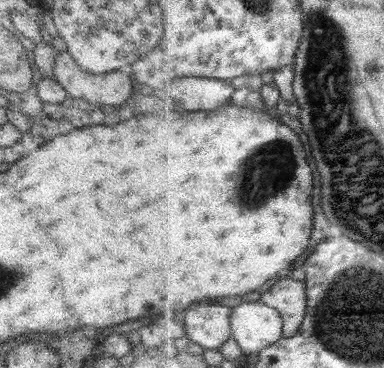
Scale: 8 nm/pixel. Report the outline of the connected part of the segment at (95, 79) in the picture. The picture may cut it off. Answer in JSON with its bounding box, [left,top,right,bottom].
[52,51,136,110]

